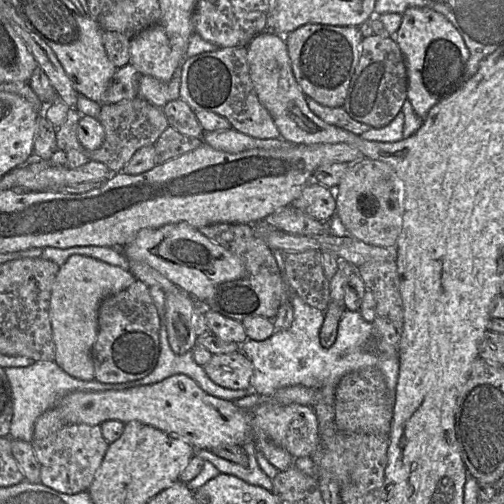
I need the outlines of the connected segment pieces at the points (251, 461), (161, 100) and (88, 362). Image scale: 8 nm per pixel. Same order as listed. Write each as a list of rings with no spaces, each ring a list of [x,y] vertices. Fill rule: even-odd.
[[[253,440],[243,444],[243,448],[248,456],[247,464],[238,464],[219,457],[208,449],[196,449],[194,455],[201,457],[205,461],[210,461],[221,473],[237,476],[249,484],[262,486],[272,491],[272,479],[279,470],[269,462],[261,451],[257,450]]]
[[[175,74],[170,81],[161,82],[152,76],[140,78],[138,96],[152,105],[163,108],[168,102],[179,99],[180,77]]]
[[[72,255],[60,267],[52,287],[50,321],[55,343],[55,362],[73,378],[95,379],[92,348],[98,335],[98,311],[107,297],[117,294],[135,282],[129,270],[92,257]]]

